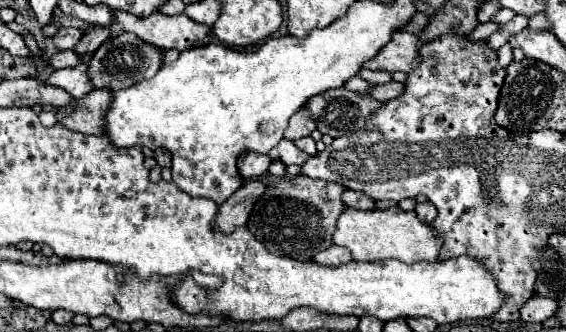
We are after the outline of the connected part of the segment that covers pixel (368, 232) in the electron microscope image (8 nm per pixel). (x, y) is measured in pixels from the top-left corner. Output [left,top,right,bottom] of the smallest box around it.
[332,206,440,264]

